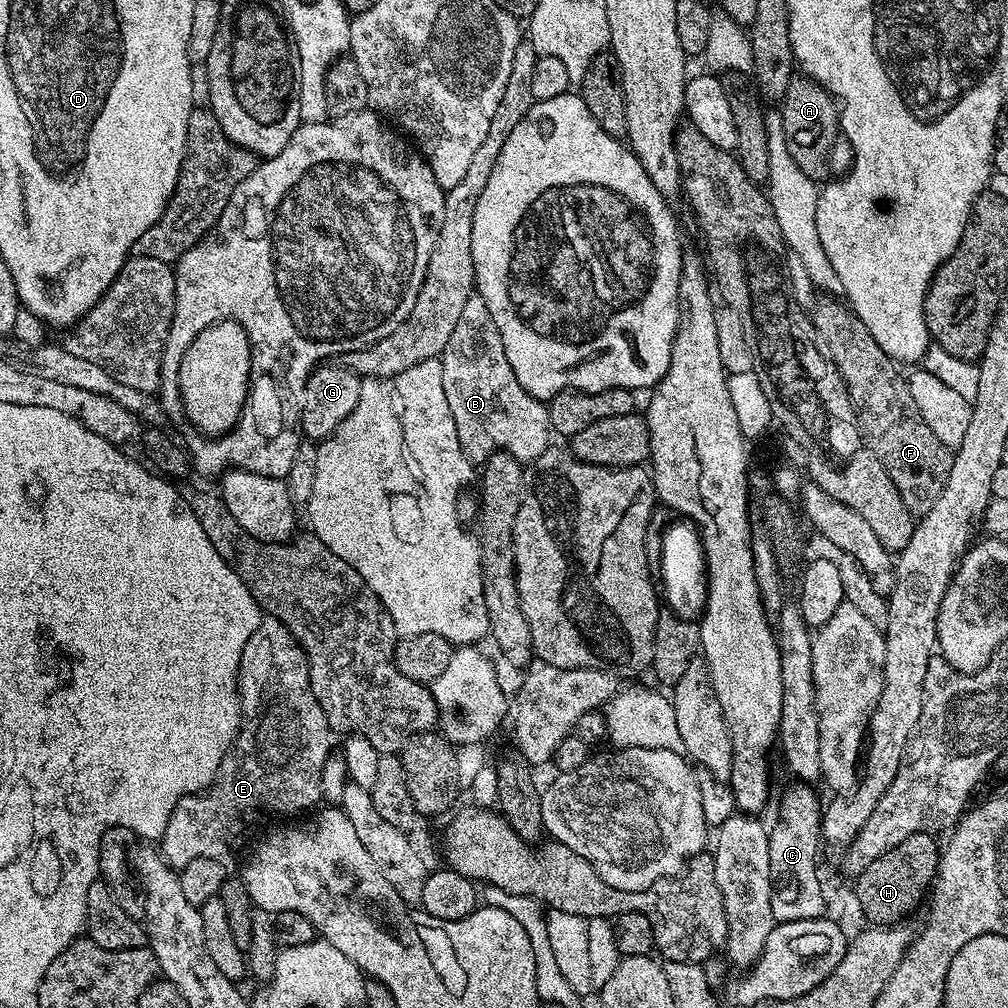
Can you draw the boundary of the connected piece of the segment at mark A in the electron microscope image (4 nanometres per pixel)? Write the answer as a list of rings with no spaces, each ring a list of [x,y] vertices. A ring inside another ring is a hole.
[[[803,74],[793,75],[786,86],[784,99],[779,101],[782,130],[786,130],[786,142],[794,162],[802,166],[811,180],[819,181],[824,171],[829,171],[829,148],[841,137],[840,109],[828,91],[816,80]]]

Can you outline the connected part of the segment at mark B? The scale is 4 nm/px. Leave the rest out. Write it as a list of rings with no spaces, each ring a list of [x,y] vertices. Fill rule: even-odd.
[[[473,294],[466,298],[466,306],[462,306],[462,314],[454,325],[454,334],[450,334],[450,342],[446,342],[439,361],[442,366],[442,390],[446,390],[446,403],[450,406],[454,426],[458,430],[460,449],[468,455],[469,460],[483,462],[495,452],[502,451],[510,453],[521,465],[527,466],[553,443],[548,405],[531,396],[522,382],[518,382],[514,370],[510,370],[510,358],[506,358],[502,334],[498,334],[498,326],[494,326],[494,318],[490,318],[490,310],[486,310],[486,302],[480,295]]]

